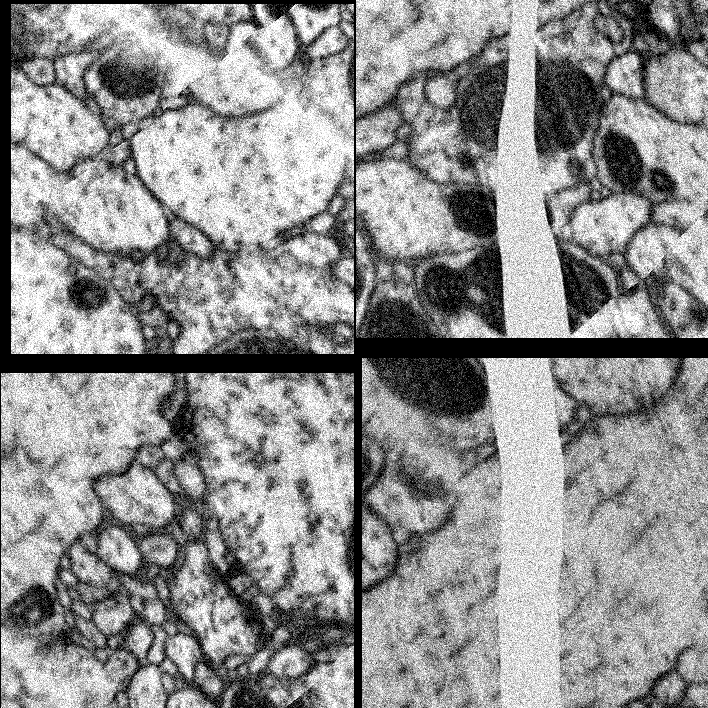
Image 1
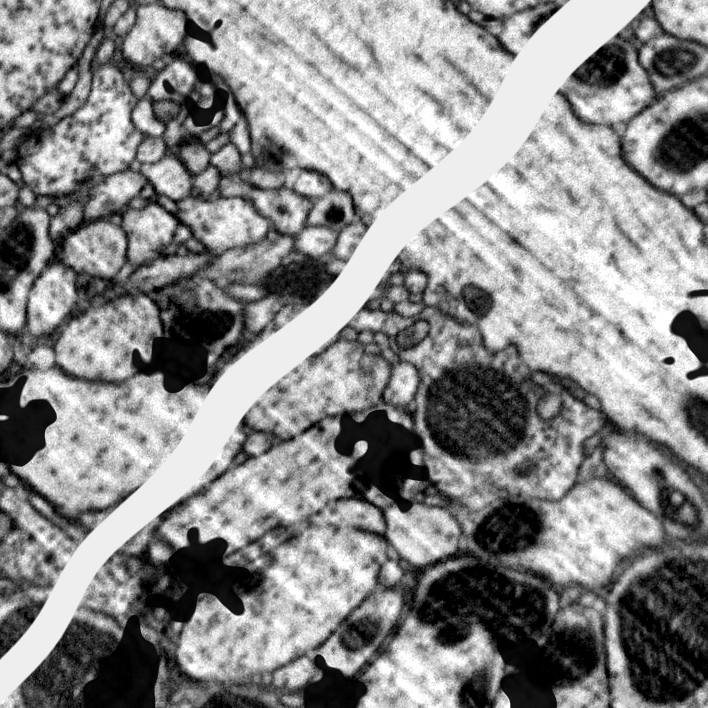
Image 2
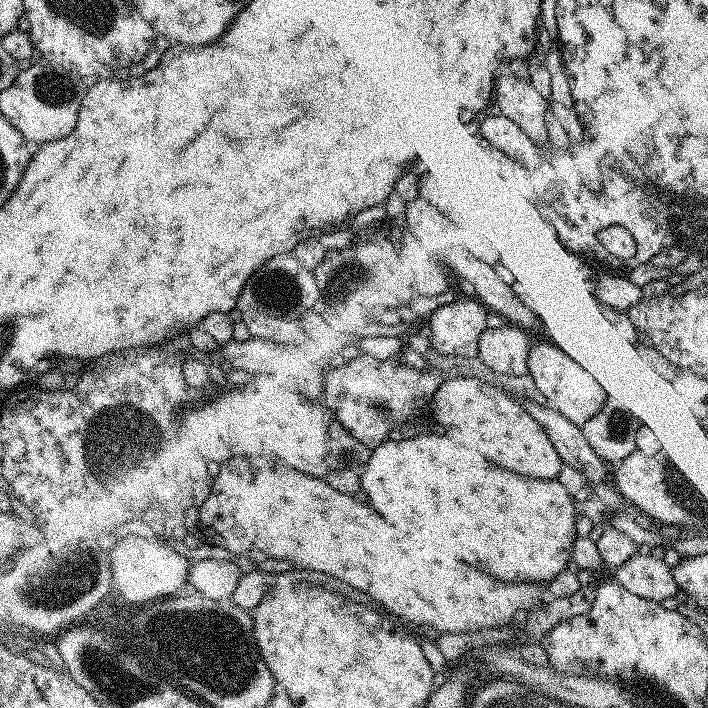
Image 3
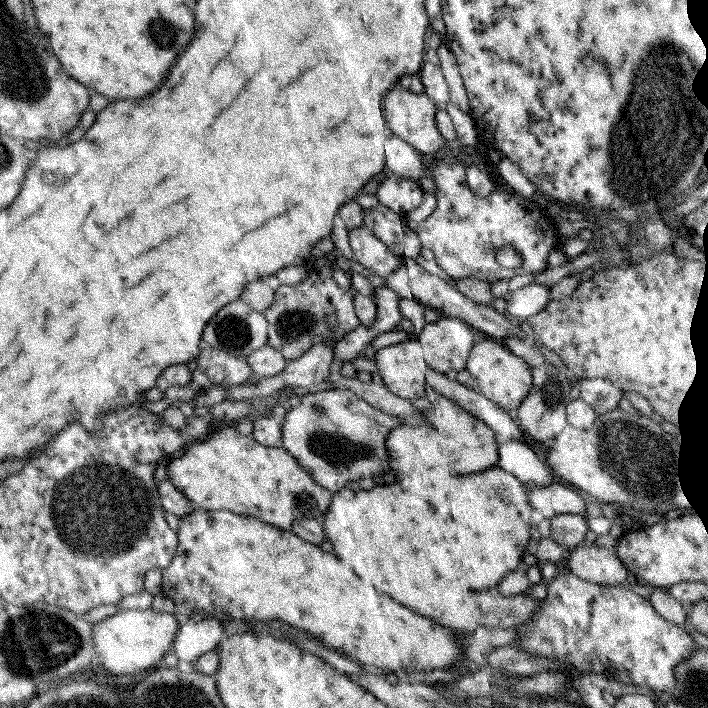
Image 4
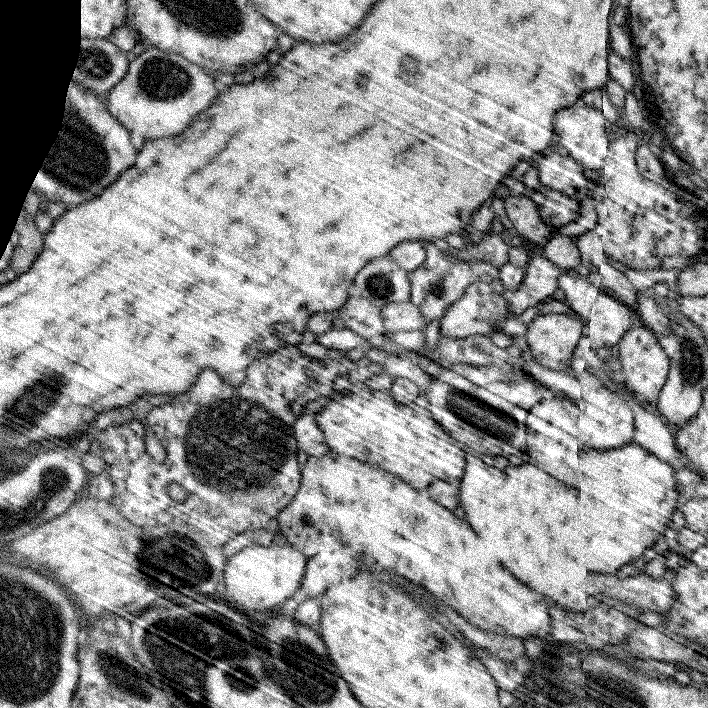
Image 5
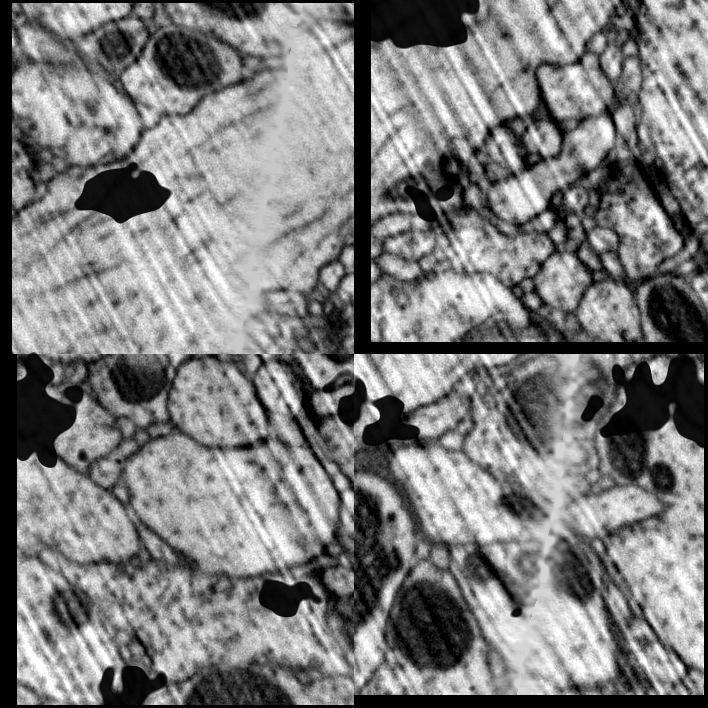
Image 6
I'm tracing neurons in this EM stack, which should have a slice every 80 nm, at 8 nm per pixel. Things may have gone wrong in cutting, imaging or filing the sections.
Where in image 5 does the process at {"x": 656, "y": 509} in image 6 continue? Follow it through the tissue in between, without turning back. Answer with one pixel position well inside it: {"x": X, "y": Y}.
{"x": 258, "y": 577}

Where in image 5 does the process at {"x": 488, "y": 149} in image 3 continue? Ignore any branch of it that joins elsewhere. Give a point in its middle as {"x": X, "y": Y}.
{"x": 558, "y": 210}

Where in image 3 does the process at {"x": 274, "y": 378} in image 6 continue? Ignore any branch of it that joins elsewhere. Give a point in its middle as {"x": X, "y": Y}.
{"x": 572, "y": 390}

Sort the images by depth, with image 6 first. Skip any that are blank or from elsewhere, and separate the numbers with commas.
6, 1, 2, 5, 4, 3

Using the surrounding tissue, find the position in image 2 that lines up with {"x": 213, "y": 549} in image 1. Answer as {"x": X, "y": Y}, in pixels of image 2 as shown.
{"x": 87, "y": 83}

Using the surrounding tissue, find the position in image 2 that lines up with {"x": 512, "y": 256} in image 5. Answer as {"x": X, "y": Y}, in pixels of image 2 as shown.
{"x": 203, "y": 160}

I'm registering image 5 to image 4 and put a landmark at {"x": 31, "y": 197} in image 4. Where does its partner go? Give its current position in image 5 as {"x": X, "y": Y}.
{"x": 199, "y": 125}

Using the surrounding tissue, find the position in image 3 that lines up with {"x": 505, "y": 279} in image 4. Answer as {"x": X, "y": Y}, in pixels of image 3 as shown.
{"x": 612, "y": 268}

